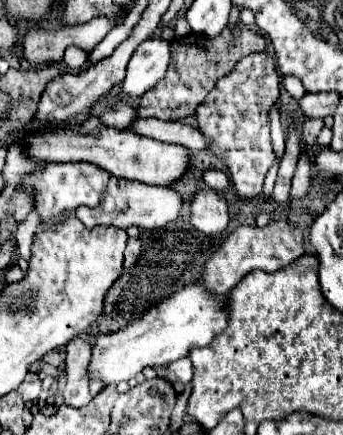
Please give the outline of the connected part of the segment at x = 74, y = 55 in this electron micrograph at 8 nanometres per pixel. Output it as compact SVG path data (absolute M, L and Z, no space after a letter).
M69 47L69 49L67 49L67 59L65 59L67 67L79 69L85 61L87 61L87 53L85 53L83 49L77 49L77 47Z

